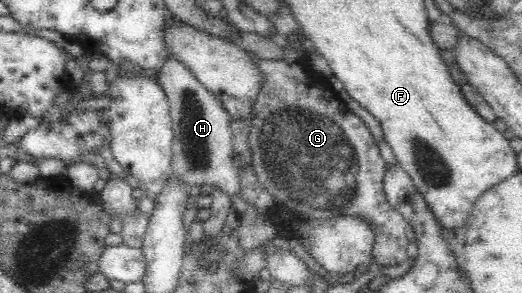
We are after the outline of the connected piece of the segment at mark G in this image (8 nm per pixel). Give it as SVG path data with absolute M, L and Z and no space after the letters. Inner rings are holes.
M301 31L300 33L291 34L288 39L288 45L286 45L283 50L283 58L274 59L264 59L258 57L258 54L249 53L249 56L253 59L258 69L260 69L260 77L262 82L260 82L260 92L256 96L256 102L254 102L254 108L249 115L250 120L252 120L252 126L250 126L250 134L248 136L248 143L250 148L252 148L252 164L254 164L254 172L258 182L266 189L268 194L274 197L276 205L279 207L284 207L296 216L302 216L304 218L312 220L329 220L329 218L338 217L354 217L354 219L363 220L367 224L373 226L373 234L375 234L375 239L373 240L373 247L371 250L371 256L375 263L379 266L391 267L400 263L409 263L410 259L407 253L408 239L406 239L406 227L407 222L405 218L400 215L393 207L388 203L387 197L384 192L383 180L384 172L386 172L386 162L382 159L380 155L380 148L373 138L370 130L366 128L366 124L356 116L348 106L342 102L339 98L339 94L332 88L329 78L324 78L324 76L319 75L317 72L313 74L309 68L312 66L313 56L311 54L306 54L304 47L302 47L302 40L306 35Z

